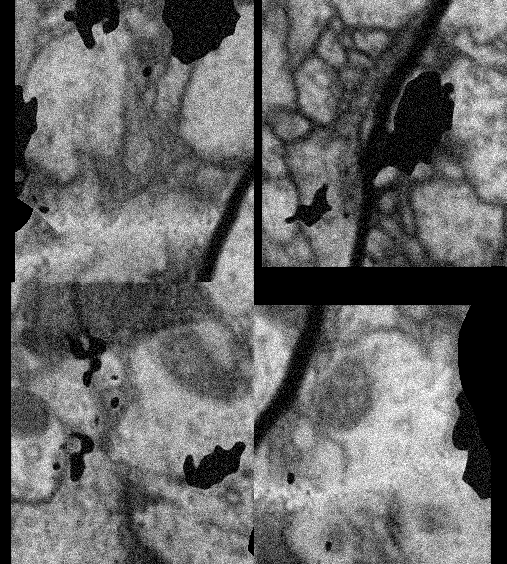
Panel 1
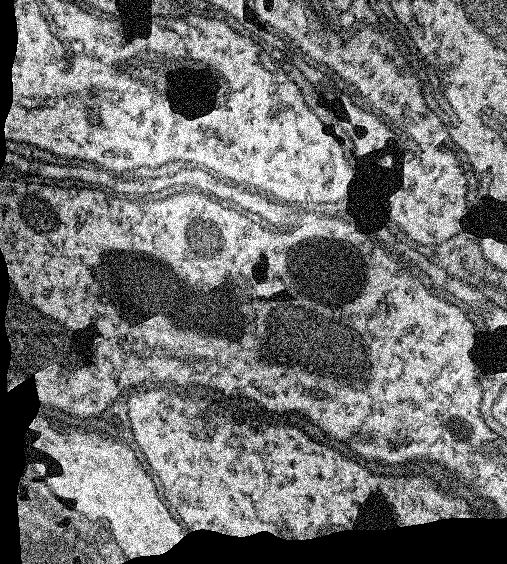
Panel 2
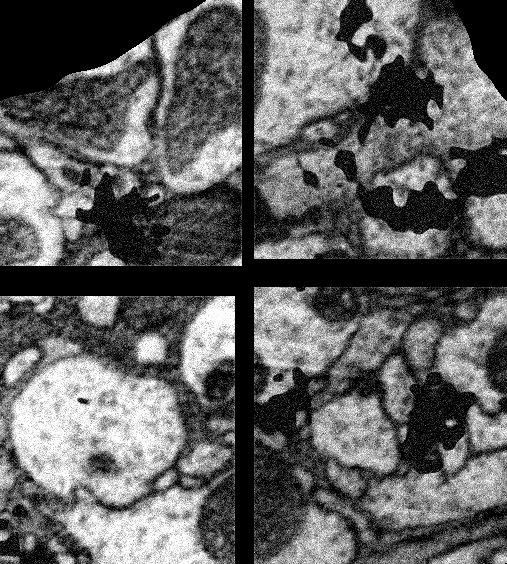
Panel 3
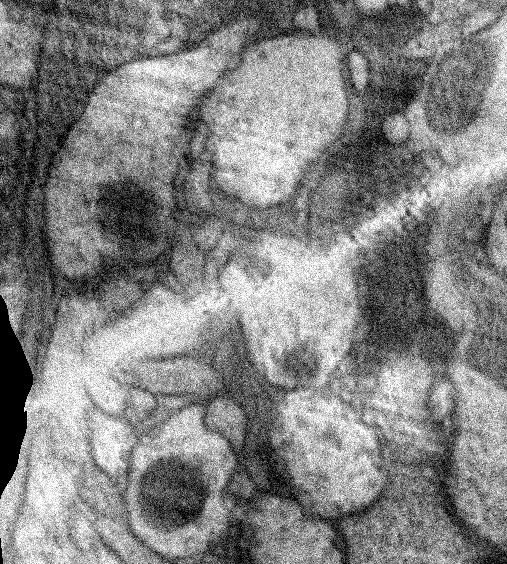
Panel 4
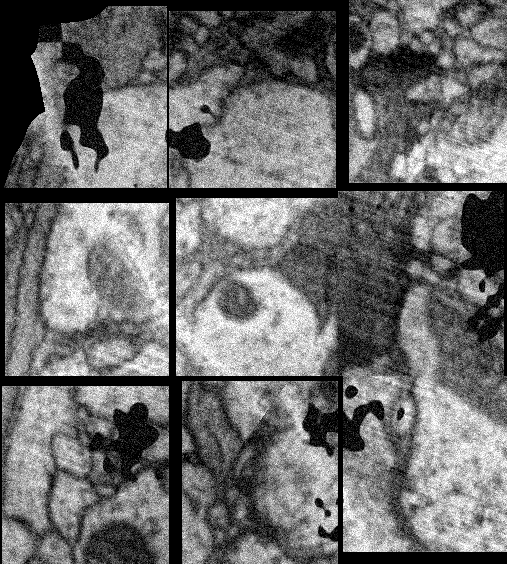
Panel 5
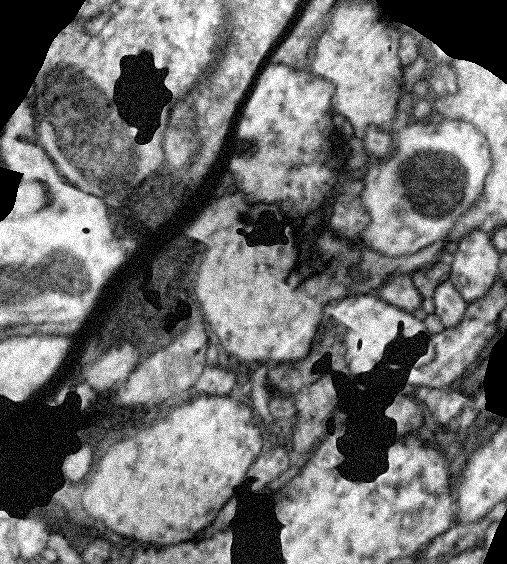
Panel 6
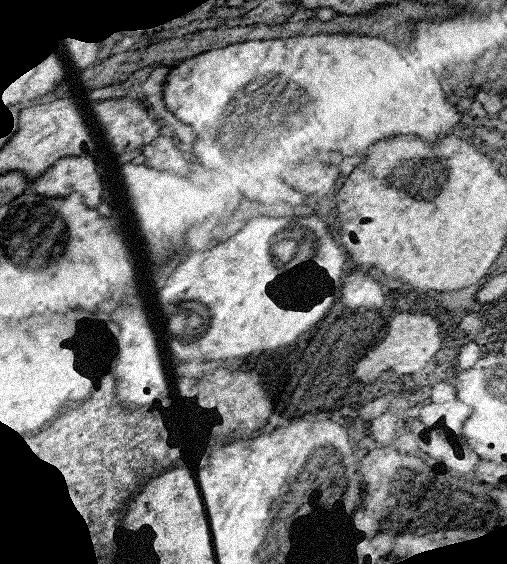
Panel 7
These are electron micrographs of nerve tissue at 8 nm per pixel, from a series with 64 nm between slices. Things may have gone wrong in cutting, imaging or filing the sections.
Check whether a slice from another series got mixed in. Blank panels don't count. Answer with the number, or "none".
2

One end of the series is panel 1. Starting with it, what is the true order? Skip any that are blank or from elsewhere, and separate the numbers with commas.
1, 6, 4, 5, 3, 7

